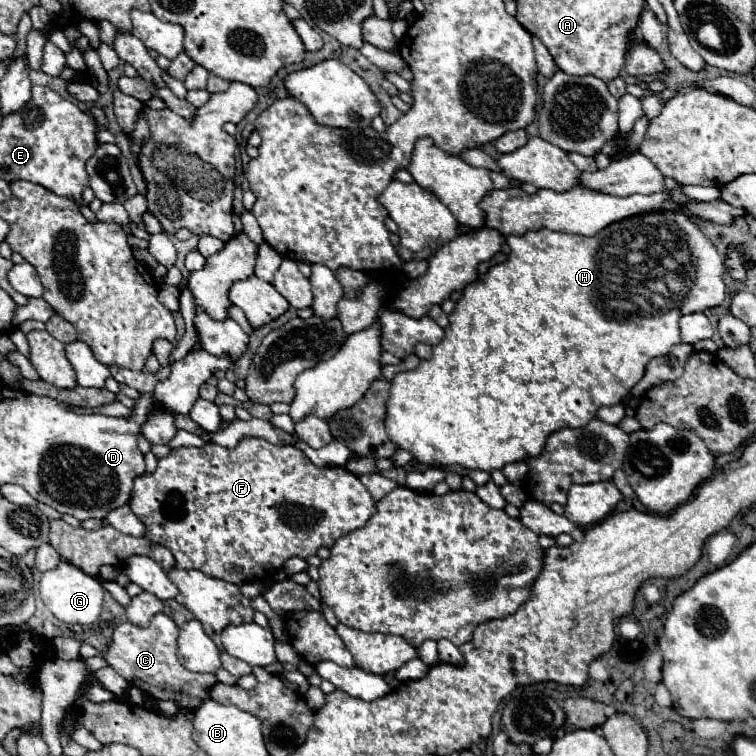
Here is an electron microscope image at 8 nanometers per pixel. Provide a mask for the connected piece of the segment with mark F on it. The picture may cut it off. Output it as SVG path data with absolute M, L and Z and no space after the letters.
M244 438L232 450L222 448L218 444L206 444L204 448L178 448L178 450L172 450L166 458L158 460L158 468L156 468L154 474L142 476L142 478L134 480L130 508L146 524L146 538L156 542L156 544L164 544L174 554L176 568L182 568L182 570L200 570L206 576L220 578L224 582L244 584L244 582L252 582L252 578L254 580L266 580L266 578L270 578L292 556L308 558L308 556L316 554L318 548L322 548L322 546L332 548L334 542L340 536L344 536L344 534L348 534L352 530L358 530L358 528L362 528L368 522L368 518L376 512L376 500L370 496L368 488L358 480L358 476L348 472L346 468L316 468L294 446L274 446L274 444L270 444L270 442L262 440L262 438Z

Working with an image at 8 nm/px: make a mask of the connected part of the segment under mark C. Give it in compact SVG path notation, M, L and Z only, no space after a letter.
M158 612L154 614L148 628L136 628L134 624L128 622L120 624L114 630L106 660L116 672L120 672L130 684L138 686L142 692L158 700L172 700L180 708L196 710L208 698L210 688L216 684L216 676L186 670L178 660L176 640L178 640L178 626L170 616Z

